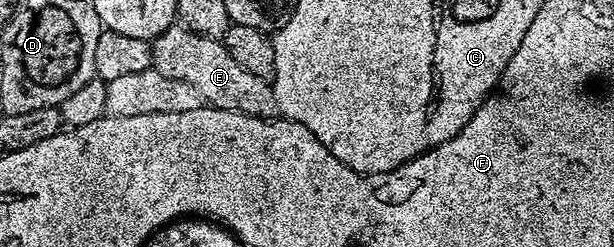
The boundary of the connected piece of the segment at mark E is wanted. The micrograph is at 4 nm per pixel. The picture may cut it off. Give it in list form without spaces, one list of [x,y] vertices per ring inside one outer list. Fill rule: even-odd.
[[[177,22],[151,41],[151,46],[152,67],[158,70],[158,74],[190,82],[190,86],[194,86],[194,90],[202,94],[205,105],[227,112],[241,112],[263,120],[275,120],[280,116],[278,98],[271,83],[258,78],[258,74],[250,74],[250,70],[245,70],[232,57],[230,50],[226,50],[223,40],[191,32],[189,28]]]

